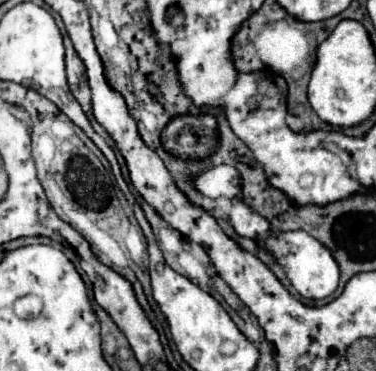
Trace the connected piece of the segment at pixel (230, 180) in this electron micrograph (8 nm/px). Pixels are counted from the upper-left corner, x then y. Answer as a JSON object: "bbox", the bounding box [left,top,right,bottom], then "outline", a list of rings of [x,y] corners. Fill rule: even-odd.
{"bbox":[193,164,241,198],"outline":[[[221,164],[213,166],[199,176],[193,178],[193,186],[197,192],[209,198],[221,198],[221,196],[241,196],[241,180],[239,172],[233,166]]]}

